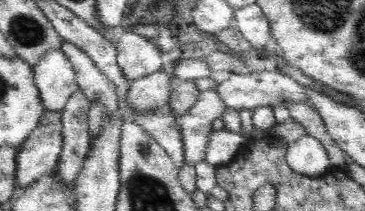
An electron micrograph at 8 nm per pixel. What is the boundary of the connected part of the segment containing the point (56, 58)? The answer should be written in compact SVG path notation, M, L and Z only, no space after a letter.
M51 47L34 66L37 88L46 110L63 110L69 96L79 88L74 64L63 47Z

